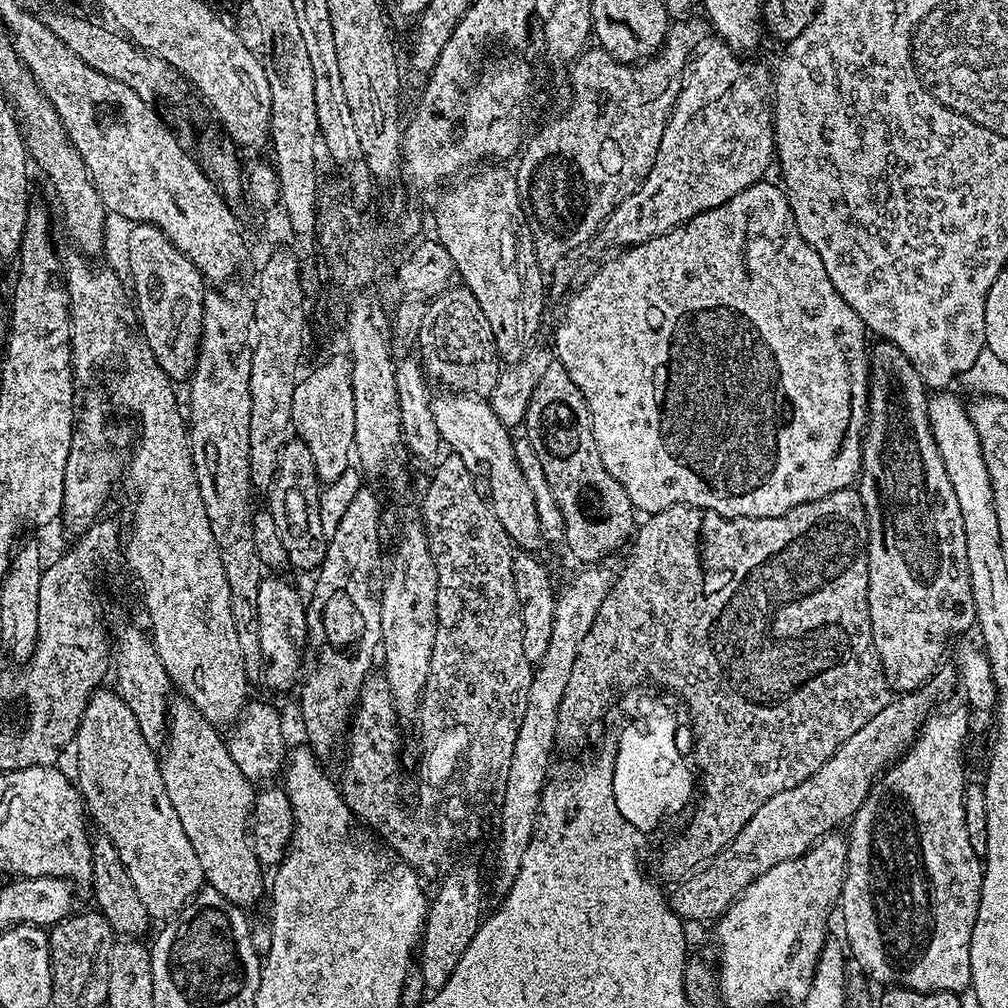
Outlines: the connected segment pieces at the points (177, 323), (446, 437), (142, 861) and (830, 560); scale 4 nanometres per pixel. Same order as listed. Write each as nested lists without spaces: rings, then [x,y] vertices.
[[[133,223],[128,232],[128,272],[132,275],[130,288],[136,291],[134,308],[138,313],[138,324],[144,327],[142,339],[150,346],[158,366],[168,375],[169,381],[187,381],[192,374],[192,367],[196,364],[196,352],[200,349],[200,335],[202,334],[202,318],[204,317],[204,293],[206,281],[200,271],[158,230],[153,224]]]
[[[451,390],[436,392],[431,397],[431,403],[441,441],[447,447],[449,444],[452,447],[449,449],[460,456],[462,462],[466,462],[466,470],[470,470],[472,477],[482,485],[492,513],[512,539],[513,545],[520,547],[521,544],[524,547],[521,549],[536,550],[542,544],[542,537],[534,494],[516,461],[513,433],[498,422],[496,409],[487,399]]]
[[[115,690],[104,691],[93,692],[80,719],[74,741],[74,749],[76,748],[76,776],[74,772],[74,780],[86,805],[87,815],[91,819],[93,816],[96,819],[97,826],[100,827],[97,829],[103,835],[109,836],[114,842],[114,850],[118,850],[118,858],[122,858],[122,866],[126,866],[126,874],[130,874],[130,882],[134,882],[134,890],[138,890],[138,898],[142,898],[142,906],[146,906],[149,917],[156,919],[157,916],[160,922],[164,922],[175,916],[197,892],[205,887],[206,881],[202,870],[202,862],[198,862],[198,854],[194,854],[194,846],[190,846],[190,838],[186,838],[186,830],[182,830],[182,822],[178,822],[178,814],[174,811],[174,802],[170,802],[170,794],[166,794],[166,786],[162,782],[157,753],[146,742],[146,738],[142,738],[142,730],[138,730],[138,722],[130,711],[130,706],[126,706],[126,702],[121,698],[120,693]]]
[[[855,487],[834,490],[834,494],[826,494],[826,498],[818,498],[814,502],[806,502],[805,504],[794,506],[790,511],[778,518],[723,516],[714,510],[706,510],[705,508],[690,506],[689,504],[675,504],[661,512],[651,513],[645,520],[648,521],[641,528],[639,525],[635,529],[634,543],[631,545],[631,548],[633,547],[632,557],[629,558],[628,565],[621,570],[620,577],[618,575],[615,577],[612,588],[606,594],[606,598],[602,598],[602,606],[598,606],[598,614],[594,618],[594,626],[590,626],[590,630],[586,630],[586,638],[582,638],[582,646],[578,646],[578,654],[574,658],[574,666],[570,670],[570,678],[566,682],[565,693],[562,694],[560,708],[557,711],[555,743],[559,747],[561,745],[564,748],[578,747],[587,738],[588,728],[594,727],[603,718],[604,707],[611,702],[612,695],[619,690],[620,684],[625,684],[626,687],[632,688],[635,684],[642,683],[649,676],[650,679],[657,680],[664,688],[672,687],[680,691],[681,696],[692,712],[692,736],[696,739],[696,760],[700,763],[701,770],[704,771],[704,797],[700,800],[700,809],[697,810],[696,817],[689,822],[688,829],[677,838],[676,848],[668,849],[660,862],[658,872],[661,878],[659,877],[659,879],[661,881],[666,880],[670,882],[669,884],[674,884],[683,880],[686,876],[692,875],[705,862],[713,860],[729,842],[734,838],[738,838],[742,826],[746,826],[746,822],[750,822],[750,818],[754,818],[754,814],[758,814],[758,806],[770,802],[770,798],[774,798],[774,794],[782,794],[782,790],[790,790],[794,786],[798,786],[811,778],[833,756],[838,750],[838,746],[842,742],[846,742],[846,738],[850,738],[850,734],[858,734],[858,730],[862,730],[862,726],[866,726],[866,722],[870,722],[870,718],[874,718],[874,714],[878,714],[878,710],[886,707],[890,699],[890,689],[888,680],[884,677],[884,671],[880,665],[880,659],[876,653],[876,647],[872,641],[872,631],[870,630],[870,610],[868,609],[868,515],[864,509],[864,503],[859,491]]]

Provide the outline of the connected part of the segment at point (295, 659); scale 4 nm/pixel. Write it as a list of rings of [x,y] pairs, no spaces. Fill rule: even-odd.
[[[268,574],[261,579],[258,586],[258,642],[260,643],[260,670],[258,676],[259,679],[264,679],[266,687],[273,688],[276,692],[286,691],[292,679],[294,679],[293,682],[297,679],[302,664],[302,653],[305,651],[308,638],[308,614],[305,601],[303,599],[300,601],[299,594],[286,581],[280,579],[284,578],[276,574]]]

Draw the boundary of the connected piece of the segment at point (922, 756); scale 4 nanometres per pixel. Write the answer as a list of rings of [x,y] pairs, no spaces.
[[[961,708],[929,716],[912,747],[877,779],[850,821],[848,872],[838,901],[839,915],[844,915],[842,936],[851,959],[860,963],[859,971],[883,986],[959,994],[972,982],[970,942],[984,865],[966,834],[964,743],[969,713]]]

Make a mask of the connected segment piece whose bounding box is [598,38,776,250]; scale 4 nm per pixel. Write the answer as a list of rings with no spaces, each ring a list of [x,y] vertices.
[[[716,38],[705,43],[692,57],[688,71],[684,73],[684,85],[672,107],[672,116],[662,134],[658,158],[654,158],[654,166],[650,166],[650,174],[646,174],[630,198],[623,200],[608,215],[598,233],[599,239],[604,239],[608,244],[617,244],[620,250],[634,244],[645,244],[650,238],[666,234],[679,224],[694,219],[700,212],[730,202],[734,194],[742,194],[742,190],[765,179],[764,171],[774,164],[774,112],[759,82],[736,56],[739,55],[730,45]]]

